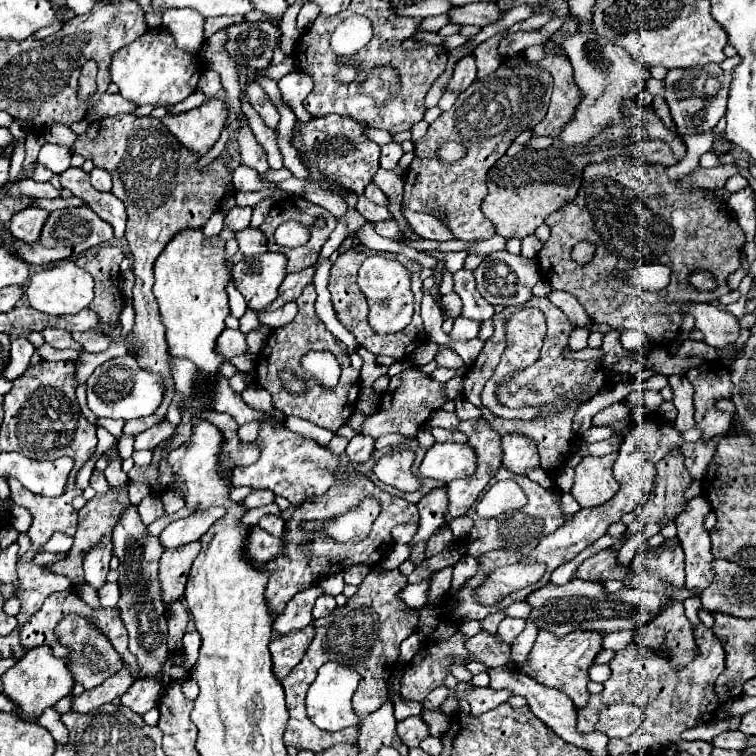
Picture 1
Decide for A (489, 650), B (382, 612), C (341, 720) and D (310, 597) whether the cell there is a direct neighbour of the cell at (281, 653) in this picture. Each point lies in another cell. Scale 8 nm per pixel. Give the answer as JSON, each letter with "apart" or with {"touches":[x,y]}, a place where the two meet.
{"A":"apart","B":{"touches":[303,654]},"C":"apart","D":{"touches":[293,630]}}

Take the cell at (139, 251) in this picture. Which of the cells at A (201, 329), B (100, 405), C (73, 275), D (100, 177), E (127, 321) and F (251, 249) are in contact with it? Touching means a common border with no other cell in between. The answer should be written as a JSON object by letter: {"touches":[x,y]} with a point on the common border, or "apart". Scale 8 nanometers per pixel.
{"A":{"touches":[154,281]},"B":{"touches":[154,374]},"C":"apart","D":{"touches":[108,174]},"E":{"touches":[134,315]},"F":"apart"}

